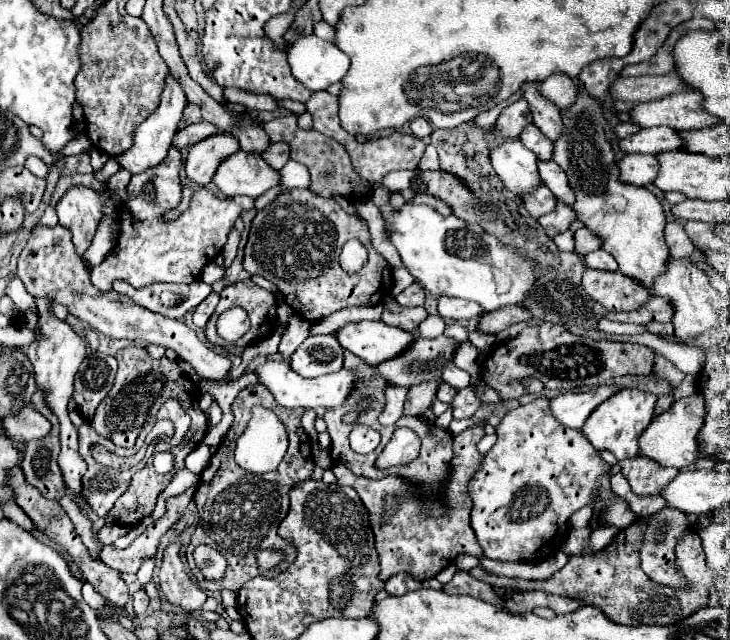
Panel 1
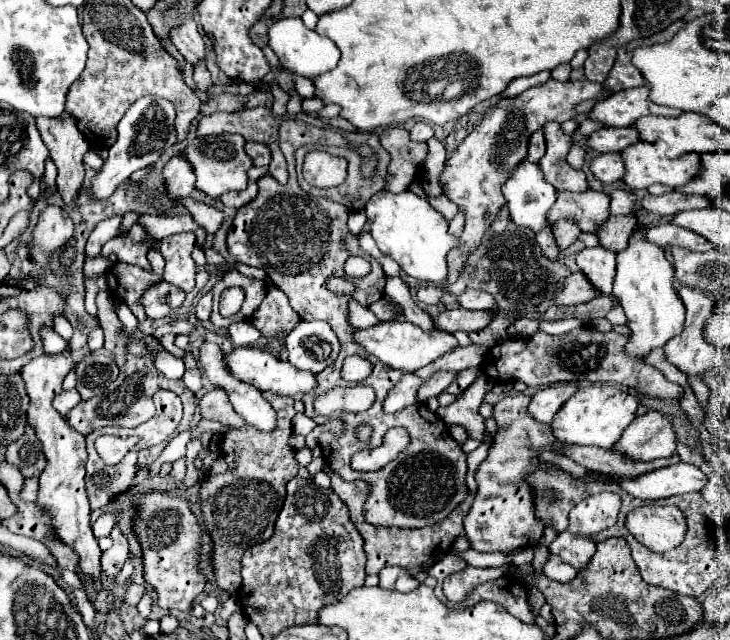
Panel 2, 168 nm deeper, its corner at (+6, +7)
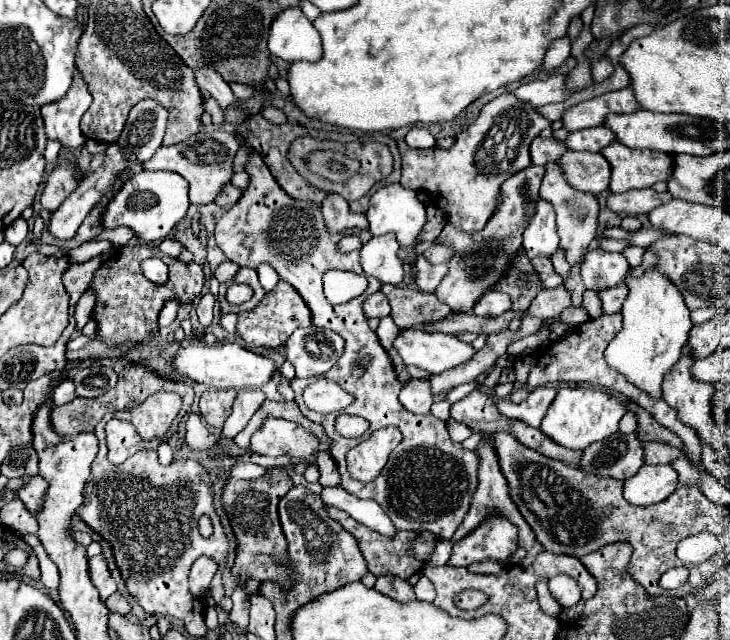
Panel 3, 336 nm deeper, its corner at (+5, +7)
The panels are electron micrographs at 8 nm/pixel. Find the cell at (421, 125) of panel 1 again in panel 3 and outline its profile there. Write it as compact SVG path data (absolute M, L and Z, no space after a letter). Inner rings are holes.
M411 128L405 136L405 142L411 148L431 148L435 144L435 138L425 128Z

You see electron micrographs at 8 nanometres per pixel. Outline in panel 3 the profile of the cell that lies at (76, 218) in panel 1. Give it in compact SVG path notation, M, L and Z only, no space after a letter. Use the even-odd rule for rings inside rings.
M75 72L75 80L63 100L59 104L45 104L41 108L41 116L45 122L47 140L57 140L63 148L77 150L85 144L85 136L79 128L81 116L89 110L91 96L83 84L79 72Z

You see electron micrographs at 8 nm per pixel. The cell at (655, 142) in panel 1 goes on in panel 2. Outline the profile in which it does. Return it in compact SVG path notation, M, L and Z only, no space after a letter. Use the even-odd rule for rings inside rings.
M628 126L628 128L600 128L592 132L586 140L586 148L596 150L596 152L622 152L626 146L638 142L638 132Z

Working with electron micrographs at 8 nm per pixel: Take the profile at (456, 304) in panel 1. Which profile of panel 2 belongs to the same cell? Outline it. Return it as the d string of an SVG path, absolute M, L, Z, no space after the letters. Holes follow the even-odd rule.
M466 290L458 296L458 304L468 310L496 310L496 300L484 290Z

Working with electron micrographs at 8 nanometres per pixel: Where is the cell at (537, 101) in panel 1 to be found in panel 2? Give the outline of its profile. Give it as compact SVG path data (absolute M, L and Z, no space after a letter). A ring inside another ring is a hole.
M548 122L542 130L544 130L544 136L546 136L546 154L542 156L538 166L540 166L542 174L544 174L544 180L550 182L556 190L568 190L568 192L586 192L586 190L590 190L590 186L586 182L586 174L582 170L574 170L566 162L566 156L568 156L570 146L572 146L572 138L562 132L558 122Z

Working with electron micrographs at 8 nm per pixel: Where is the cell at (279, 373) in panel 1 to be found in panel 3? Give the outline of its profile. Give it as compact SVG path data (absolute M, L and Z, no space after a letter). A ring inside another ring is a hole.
M225 342L225 344L215 344L215 346L205 346L205 344L191 344L187 348L181 348L173 360L177 372L187 374L187 378L205 384L209 388L233 388L233 390L243 390L243 388L261 388L269 380L273 380L277 366L271 358L255 354L237 342Z

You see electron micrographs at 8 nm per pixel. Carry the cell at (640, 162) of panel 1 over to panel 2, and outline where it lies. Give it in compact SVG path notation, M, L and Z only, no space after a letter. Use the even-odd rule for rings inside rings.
M618 152L614 154L598 154L592 162L590 162L590 172L594 174L596 180L600 180L602 184L612 184L622 180L626 168L622 162L622 156Z

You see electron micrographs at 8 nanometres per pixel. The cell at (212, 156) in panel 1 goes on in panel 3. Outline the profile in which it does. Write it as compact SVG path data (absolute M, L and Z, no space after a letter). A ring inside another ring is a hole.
M143 170L135 172L133 178L129 178L123 188L117 192L117 196L109 202L105 216L103 216L103 226L105 228L115 228L115 226L129 226L137 238L145 242L155 242L163 240L175 224L187 214L189 208L189 182L175 174L175 172L165 172L165 170Z

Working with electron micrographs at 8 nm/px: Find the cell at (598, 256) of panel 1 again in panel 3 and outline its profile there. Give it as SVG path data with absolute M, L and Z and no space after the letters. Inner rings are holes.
M591 250L585 254L583 262L581 262L581 280L585 284L587 290L593 292L601 292L605 288L617 286L623 282L623 276L629 272L629 264L621 254L611 254L611 252L603 252L603 250Z

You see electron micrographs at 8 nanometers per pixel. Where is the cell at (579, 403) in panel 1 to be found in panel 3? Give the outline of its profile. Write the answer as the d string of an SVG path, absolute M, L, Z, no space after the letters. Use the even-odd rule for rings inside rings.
M541 386L541 388L535 388L525 402L521 404L513 404L509 400L501 400L497 404L499 412L503 412L503 416L507 418L515 418L515 420L521 420L533 428L539 428L541 426L541 420L543 416L547 414L551 402L555 400L555 394L557 394L557 388L553 386Z

